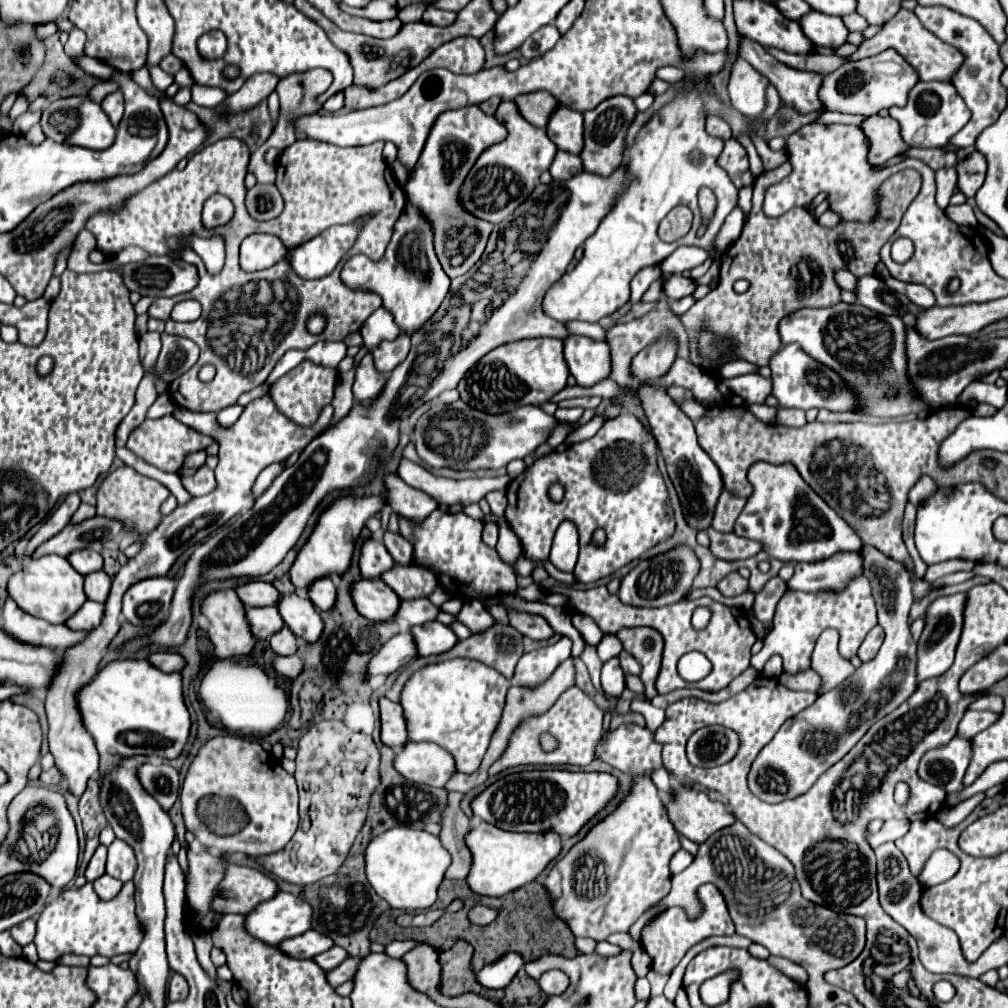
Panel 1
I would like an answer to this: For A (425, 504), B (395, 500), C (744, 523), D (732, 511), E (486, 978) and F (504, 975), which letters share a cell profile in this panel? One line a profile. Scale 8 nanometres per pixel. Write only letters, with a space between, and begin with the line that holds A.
A B
C
D
E F

